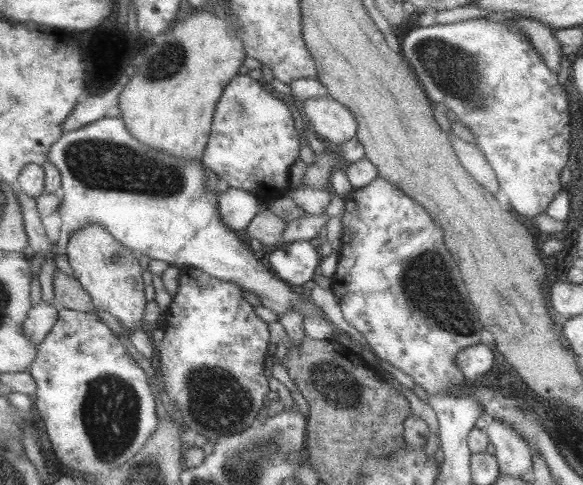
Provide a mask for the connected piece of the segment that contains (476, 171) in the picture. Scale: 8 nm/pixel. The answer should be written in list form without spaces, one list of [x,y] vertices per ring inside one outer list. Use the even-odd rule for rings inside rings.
[[[450,129],[448,138],[455,155],[458,157],[458,162],[466,169],[466,172],[479,185],[482,185],[489,193],[492,193],[499,205],[502,205],[502,208],[507,210],[510,207],[508,197],[500,192],[495,172],[487,163],[485,156],[479,151],[479,148],[459,139],[453,133],[453,129]]]

